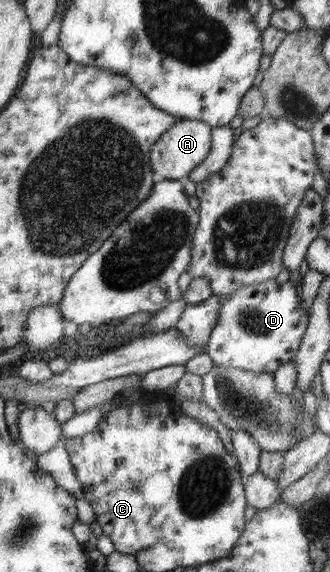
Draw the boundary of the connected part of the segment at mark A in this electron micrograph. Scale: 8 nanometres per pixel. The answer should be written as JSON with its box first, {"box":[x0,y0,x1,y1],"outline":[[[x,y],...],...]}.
{"box":[151,119,213,182],"outline":[[[177,119],[175,125],[151,145],[151,170],[155,172],[157,182],[165,179],[179,180],[190,176],[190,173],[209,156],[209,148],[213,148],[213,144],[209,142],[213,142],[212,126],[200,120]]]}

